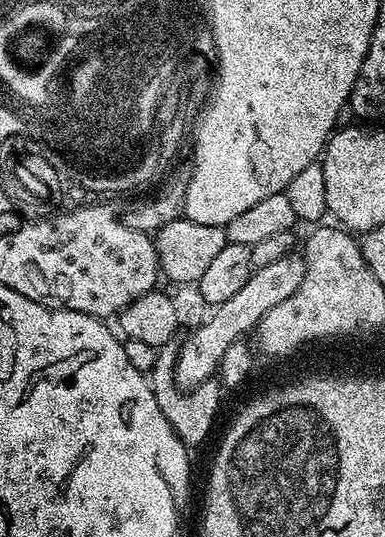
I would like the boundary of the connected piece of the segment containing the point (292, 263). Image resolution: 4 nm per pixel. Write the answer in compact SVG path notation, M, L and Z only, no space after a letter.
M290 252L279 256L279 260L271 260L271 264L258 266L253 275L223 304L212 311L213 314L198 330L189 334L189 339L179 346L177 355L177 385L182 388L192 388L210 381L218 373L223 356L231 344L242 341L245 333L256 331L257 326L277 304L283 304L289 296L293 296L303 284L305 262L302 255Z

